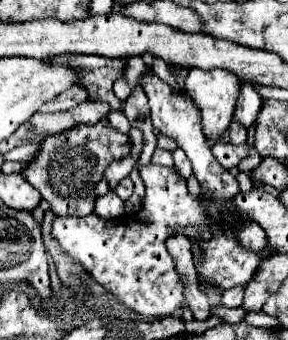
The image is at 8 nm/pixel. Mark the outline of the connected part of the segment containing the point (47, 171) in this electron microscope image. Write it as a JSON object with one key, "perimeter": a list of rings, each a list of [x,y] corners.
{"perimeter":[[[104,118],[94,126],[80,124],[58,136],[50,136],[40,144],[36,158],[22,168],[22,176],[42,194],[56,216],[88,216],[94,212],[94,184],[100,182],[102,172],[110,162],[130,154],[130,140],[120,134]]]}

